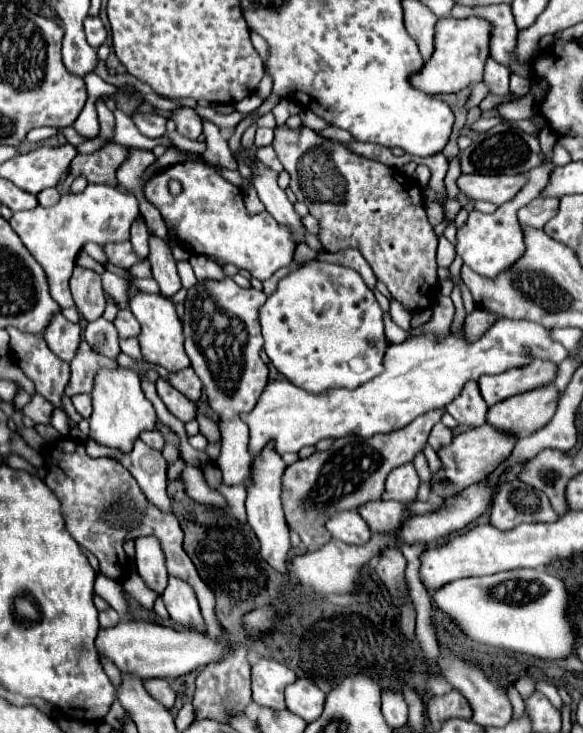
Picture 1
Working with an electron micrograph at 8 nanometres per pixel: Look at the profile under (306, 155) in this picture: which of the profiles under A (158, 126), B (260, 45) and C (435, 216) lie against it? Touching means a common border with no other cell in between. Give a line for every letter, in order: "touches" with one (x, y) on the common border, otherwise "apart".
A: apart
B: apart
C: touches (426, 216)

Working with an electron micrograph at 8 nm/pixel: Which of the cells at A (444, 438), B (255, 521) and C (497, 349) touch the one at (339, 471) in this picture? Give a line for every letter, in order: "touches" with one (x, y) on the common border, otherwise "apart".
A: touches (431, 430)
B: touches (280, 497)
C: touches (390, 431)

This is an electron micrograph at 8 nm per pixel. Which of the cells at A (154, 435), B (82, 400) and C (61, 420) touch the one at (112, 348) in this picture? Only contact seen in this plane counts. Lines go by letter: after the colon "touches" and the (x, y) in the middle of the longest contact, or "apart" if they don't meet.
A: apart
B: apart
C: apart

